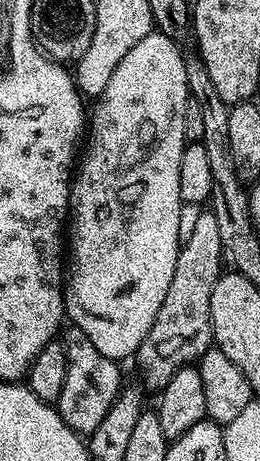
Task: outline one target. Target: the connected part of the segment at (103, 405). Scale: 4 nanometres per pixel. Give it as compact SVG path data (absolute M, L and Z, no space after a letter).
M69 326L63 332L62 342L66 347L66 357L68 358L68 368L66 369L66 385L62 385L62 393L58 400L58 410L62 421L70 425L82 437L87 437L98 429L102 417L110 413L114 401L119 397L122 390L120 383L121 364L110 357L102 357L98 353L96 346L82 333L82 329Z

